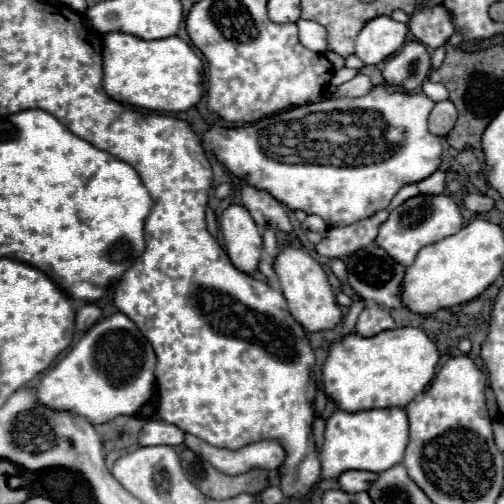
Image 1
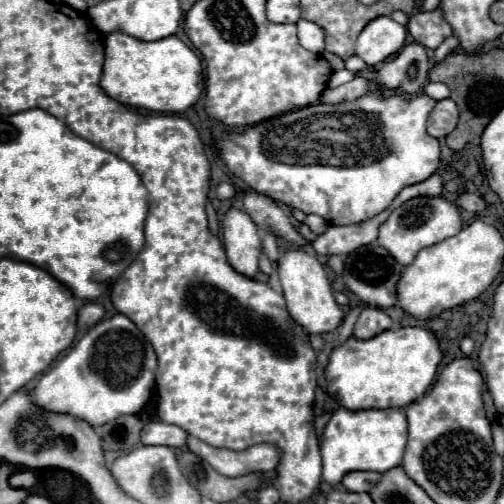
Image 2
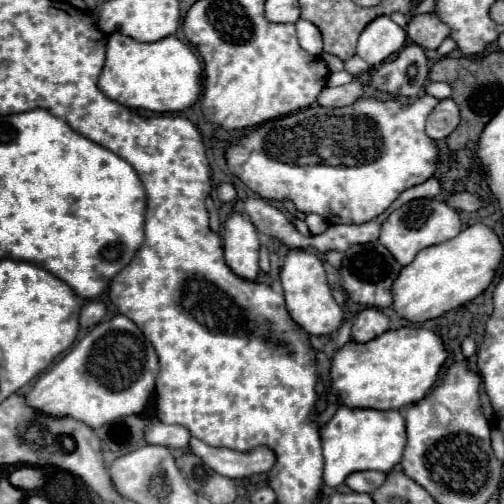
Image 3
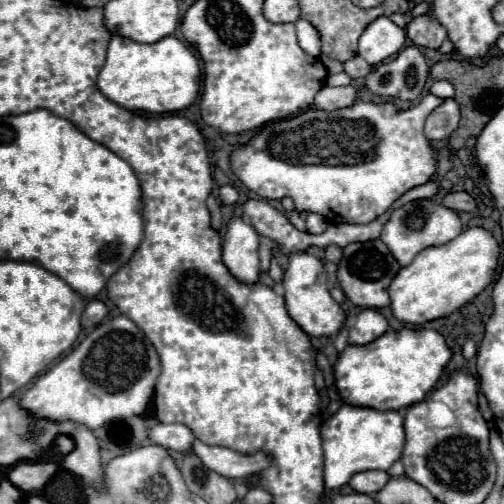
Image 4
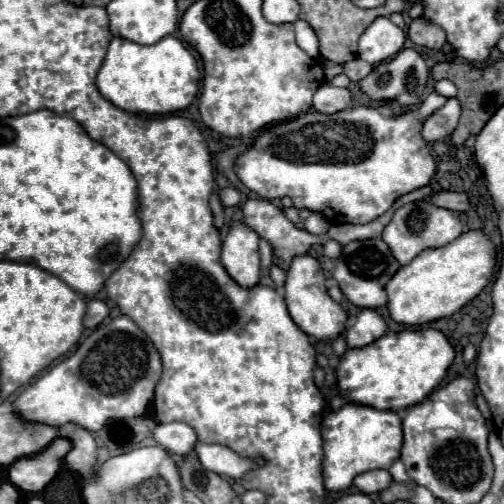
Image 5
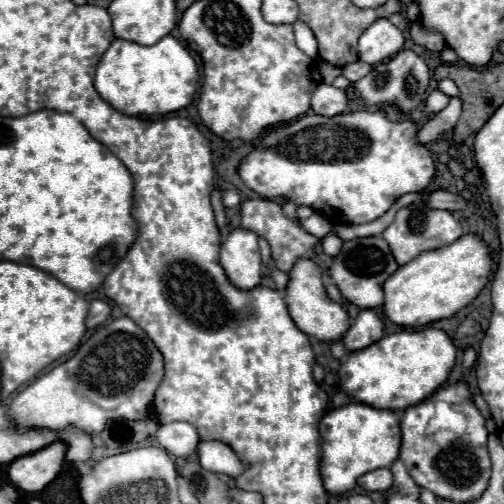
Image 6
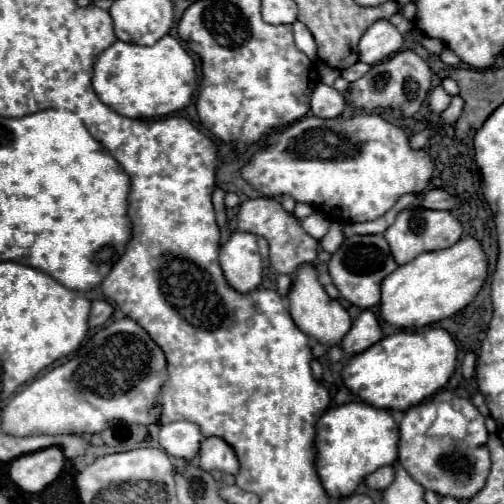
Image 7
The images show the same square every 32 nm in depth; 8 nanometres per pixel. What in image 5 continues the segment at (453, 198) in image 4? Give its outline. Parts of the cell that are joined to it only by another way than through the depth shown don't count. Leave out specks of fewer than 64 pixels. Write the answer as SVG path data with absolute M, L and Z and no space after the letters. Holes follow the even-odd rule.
M436 192L432 194L432 204L438 208L446 208L446 210L456 210L456 212L464 212L470 208L468 198L460 192Z

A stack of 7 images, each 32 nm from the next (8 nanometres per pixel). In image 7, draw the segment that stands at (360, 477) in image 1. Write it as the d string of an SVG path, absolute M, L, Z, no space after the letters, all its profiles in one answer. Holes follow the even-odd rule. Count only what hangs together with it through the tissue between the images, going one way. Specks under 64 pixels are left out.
M382 466L376 472L372 472L370 476L366 476L366 484L370 488L384 490L384 488L388 488L388 484L392 484L392 472L394 472L392 466Z

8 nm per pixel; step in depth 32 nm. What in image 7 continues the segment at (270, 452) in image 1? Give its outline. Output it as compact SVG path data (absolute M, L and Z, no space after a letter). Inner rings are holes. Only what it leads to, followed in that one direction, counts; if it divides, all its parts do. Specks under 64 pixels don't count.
M212 436L206 438L204 444L200 446L200 468L204 468L206 472L220 470L220 472L238 474L240 464L234 450L222 438Z

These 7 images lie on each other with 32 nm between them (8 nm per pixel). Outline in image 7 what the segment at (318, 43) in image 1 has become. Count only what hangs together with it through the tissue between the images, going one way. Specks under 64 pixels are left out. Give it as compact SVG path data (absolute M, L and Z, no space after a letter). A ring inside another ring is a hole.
M296 22L296 24L294 24L294 38L296 38L296 46L298 46L310 60L316 60L316 44L314 44L314 38L312 38L310 30L308 30L302 22Z

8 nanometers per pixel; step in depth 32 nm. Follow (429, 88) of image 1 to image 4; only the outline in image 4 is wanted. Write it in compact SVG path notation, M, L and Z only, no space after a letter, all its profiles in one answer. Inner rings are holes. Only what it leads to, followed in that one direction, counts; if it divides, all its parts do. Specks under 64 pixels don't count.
M440 80L440 82L432 84L430 92L436 94L436 96L440 96L440 98L452 98L454 96L454 86L448 80Z

